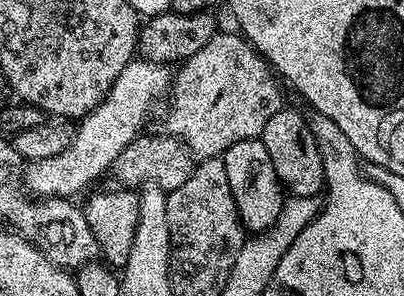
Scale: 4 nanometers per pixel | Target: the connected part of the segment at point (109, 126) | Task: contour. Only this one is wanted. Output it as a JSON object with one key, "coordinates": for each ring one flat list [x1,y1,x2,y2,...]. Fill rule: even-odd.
{"coordinates":[[134,58,121,70,106,96,80,119,70,144,58,156,28,163,24,167,24,187,36,198,70,198,95,181,141,133,153,106,170,93,172,69,162,62]]}

